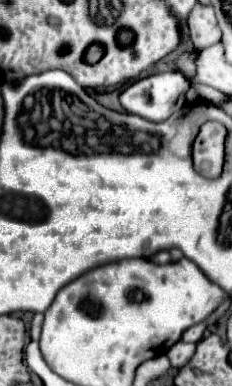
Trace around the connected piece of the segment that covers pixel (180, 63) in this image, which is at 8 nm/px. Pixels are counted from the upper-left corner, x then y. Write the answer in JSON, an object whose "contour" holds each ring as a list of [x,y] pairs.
{"contour":[[[188,52],[188,54],[182,54],[178,60],[176,60],[176,66],[180,72],[186,72],[186,74],[194,74],[194,60],[196,60],[196,52]]]}

